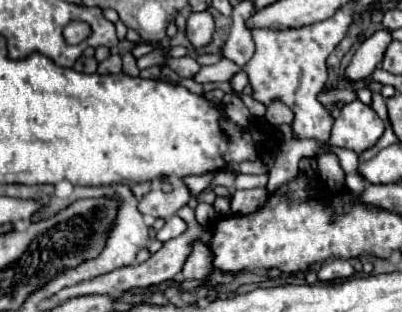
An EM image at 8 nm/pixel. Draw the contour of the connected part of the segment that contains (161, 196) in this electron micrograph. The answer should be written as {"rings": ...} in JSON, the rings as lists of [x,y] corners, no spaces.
{"rings":[[[179,184],[171,192],[151,190],[149,194],[145,194],[139,200],[139,212],[167,220],[167,218],[175,216],[177,210],[181,206],[185,206],[187,202],[189,202],[189,190],[183,184]]]}

